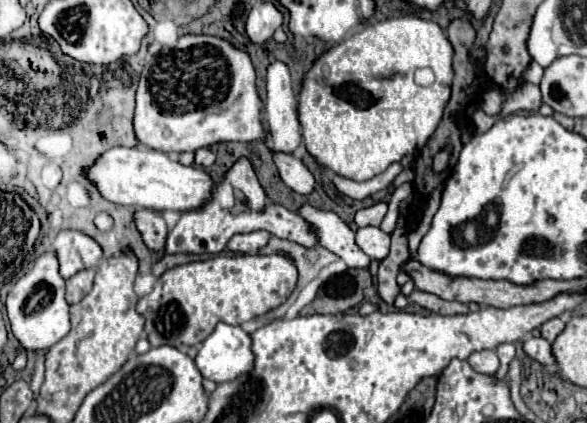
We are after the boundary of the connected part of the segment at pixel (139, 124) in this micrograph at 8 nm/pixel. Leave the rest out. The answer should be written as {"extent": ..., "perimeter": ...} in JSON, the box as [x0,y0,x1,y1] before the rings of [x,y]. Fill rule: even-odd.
{"extent":[135,34,267,152],"perimeter":[[[185,34],[177,40],[177,46],[167,54],[151,58],[141,72],[137,88],[135,108],[135,134],[143,146],[161,152],[195,152],[207,148],[219,140],[227,142],[261,142],[267,140],[267,128],[263,124],[263,104],[255,86],[255,68],[245,50],[223,42],[223,38],[207,34]]]}

